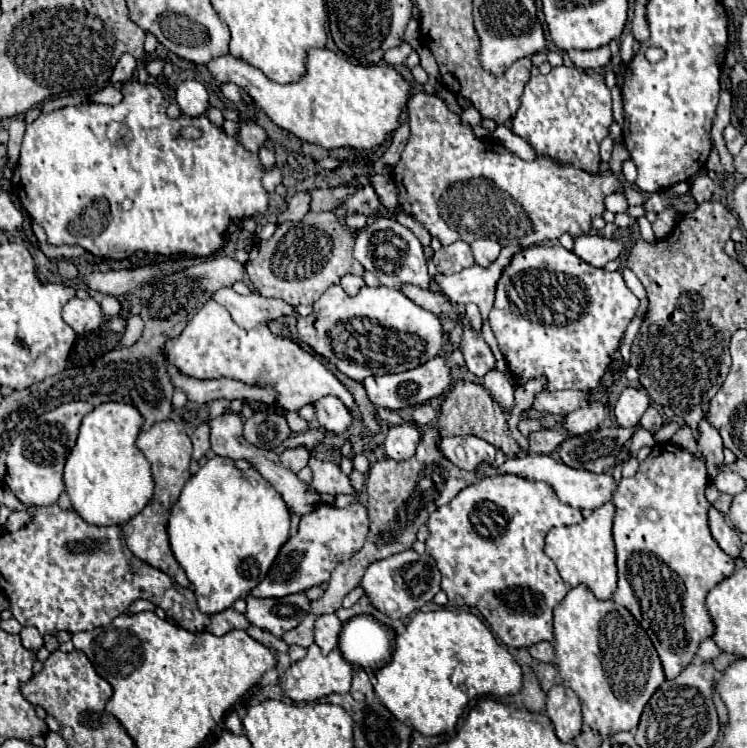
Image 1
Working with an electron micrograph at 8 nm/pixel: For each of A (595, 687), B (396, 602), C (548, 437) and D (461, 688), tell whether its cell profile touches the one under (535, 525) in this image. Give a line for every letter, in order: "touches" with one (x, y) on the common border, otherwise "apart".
A: touches (552, 614)
B: touches (437, 567)
C: apart
D: touches (494, 634)

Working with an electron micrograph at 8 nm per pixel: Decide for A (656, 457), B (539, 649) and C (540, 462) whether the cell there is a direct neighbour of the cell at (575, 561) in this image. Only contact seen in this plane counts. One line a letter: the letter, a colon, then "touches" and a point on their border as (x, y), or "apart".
A: touches (615, 548)
B: apart
C: touches (601, 505)

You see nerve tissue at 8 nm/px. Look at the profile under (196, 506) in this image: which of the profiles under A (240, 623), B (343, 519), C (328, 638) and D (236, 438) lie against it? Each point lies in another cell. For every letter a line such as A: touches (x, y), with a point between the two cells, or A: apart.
A: touches (221, 611)
B: touches (270, 567)
C: apart
D: touches (225, 456)

